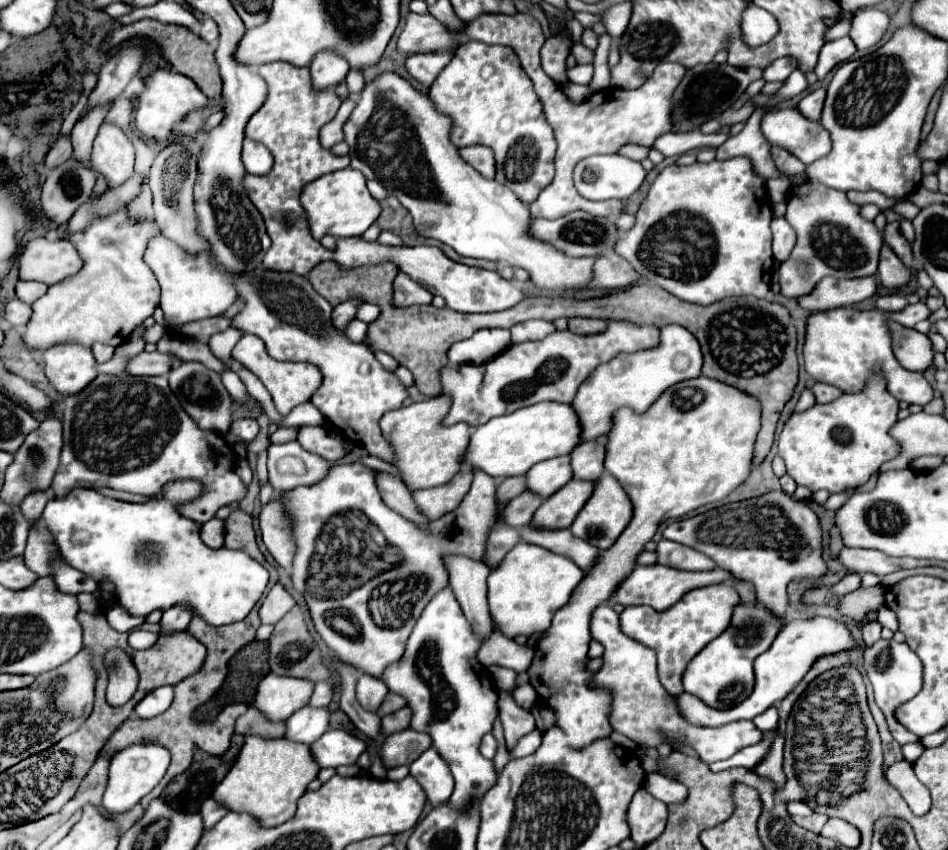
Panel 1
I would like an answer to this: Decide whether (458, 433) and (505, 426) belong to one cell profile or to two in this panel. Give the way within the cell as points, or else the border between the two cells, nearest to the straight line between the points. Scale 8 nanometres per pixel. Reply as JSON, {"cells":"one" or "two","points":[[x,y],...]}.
{"cells":"two","points":[[463,468],[461,464],[462,455],[465,453],[465,450],[469,445],[473,428]]}

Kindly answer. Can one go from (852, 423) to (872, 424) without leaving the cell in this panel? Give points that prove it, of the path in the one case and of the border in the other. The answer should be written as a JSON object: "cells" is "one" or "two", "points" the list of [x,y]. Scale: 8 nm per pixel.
{"cells":"one","points":[[862,421]]}

